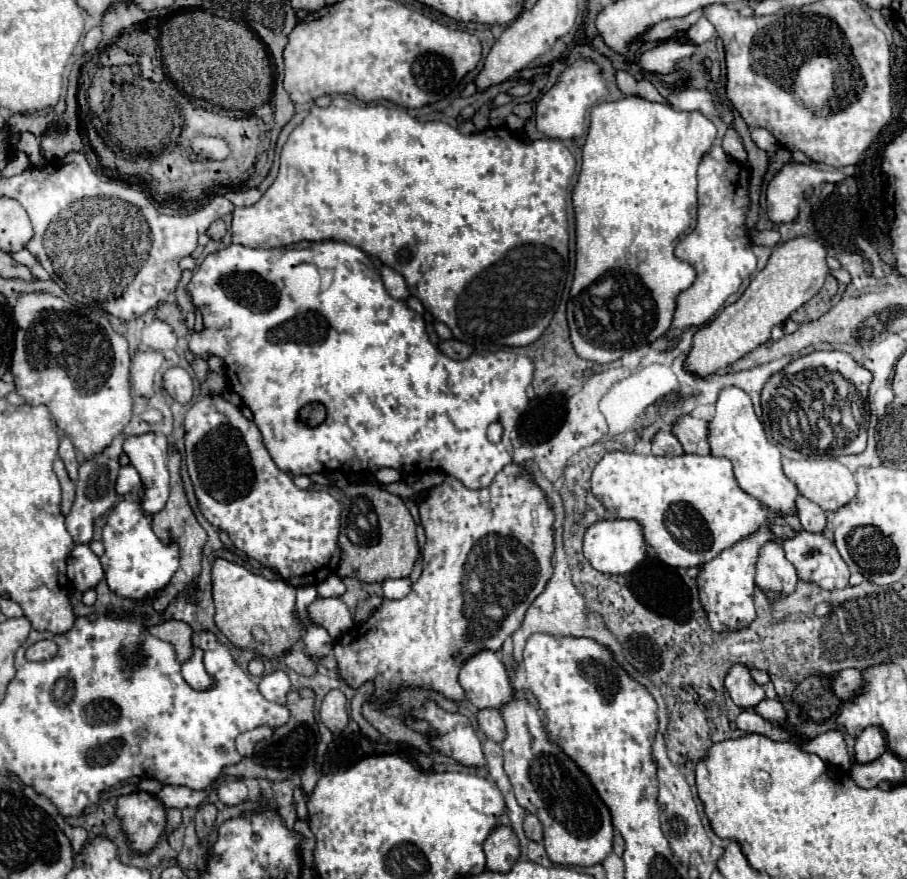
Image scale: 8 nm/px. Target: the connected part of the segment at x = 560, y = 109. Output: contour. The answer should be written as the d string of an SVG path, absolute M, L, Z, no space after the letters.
M577 60L571 64L559 78L557 86L551 88L537 104L535 118L537 118L537 130L545 134L547 138L557 138L557 140L575 140L583 134L583 122L585 114L589 108L593 108L603 96L607 88L601 76L599 66L595 66L589 60Z

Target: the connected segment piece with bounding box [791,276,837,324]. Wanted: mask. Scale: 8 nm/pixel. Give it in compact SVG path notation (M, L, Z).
M827 278L825 280L825 286L807 302L807 304L803 304L797 312L793 312L793 320L795 322L811 322L811 320L817 320L823 312L827 312L829 310L829 300L831 300L831 296L837 292L837 280L835 278Z

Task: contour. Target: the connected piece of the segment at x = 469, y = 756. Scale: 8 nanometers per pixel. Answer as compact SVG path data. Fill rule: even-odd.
M427 702L423 708L413 710L411 716L423 718L433 726L437 732L437 736L431 738L435 750L455 758L463 766L485 766L481 742L467 716L449 714L435 706L435 702Z

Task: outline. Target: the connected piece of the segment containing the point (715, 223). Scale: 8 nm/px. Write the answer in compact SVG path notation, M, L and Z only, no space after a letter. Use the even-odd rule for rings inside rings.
M713 146L711 152L699 166L699 226L685 236L677 248L675 256L693 264L697 270L695 284L681 292L677 298L677 310L671 328L687 328L705 324L723 302L735 294L745 278L749 278L757 270L757 256L753 254L751 236L747 230L747 214L749 214L749 170L743 166L743 190L737 180L727 174L729 166L739 166L721 146Z

